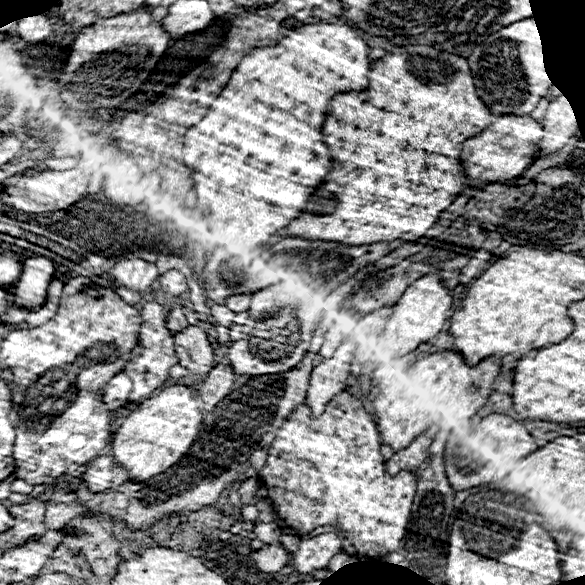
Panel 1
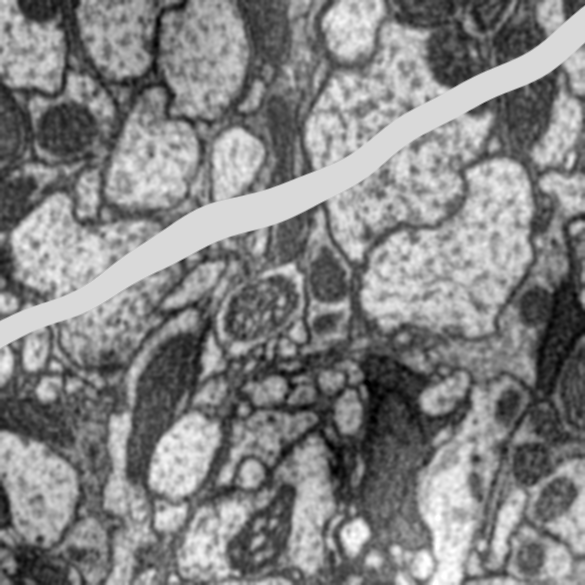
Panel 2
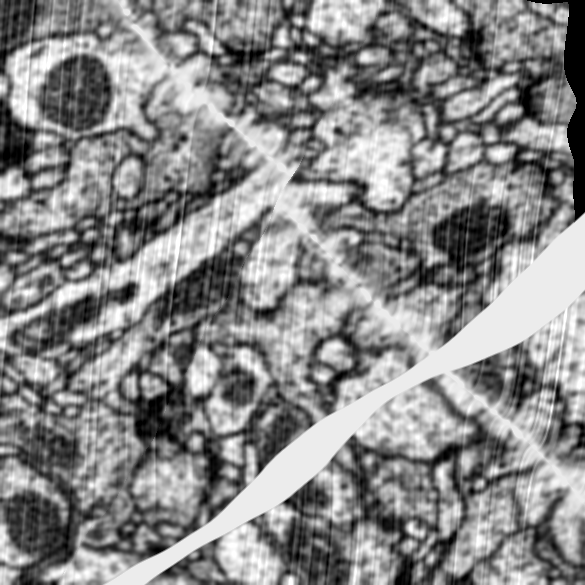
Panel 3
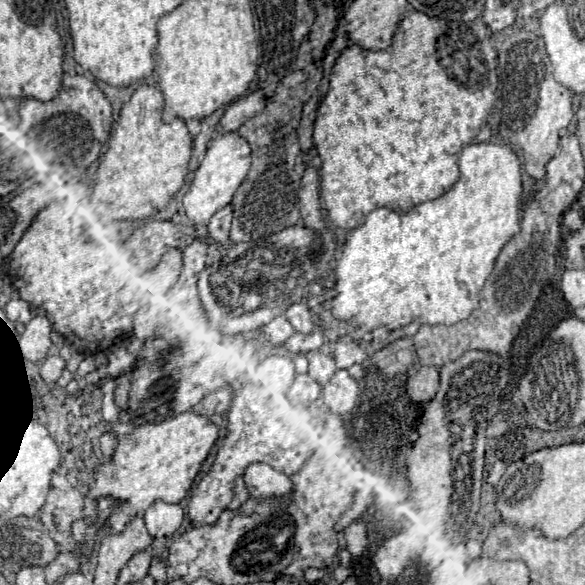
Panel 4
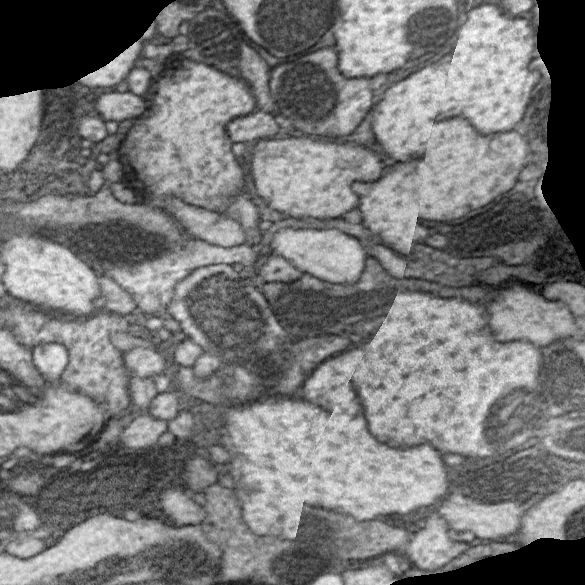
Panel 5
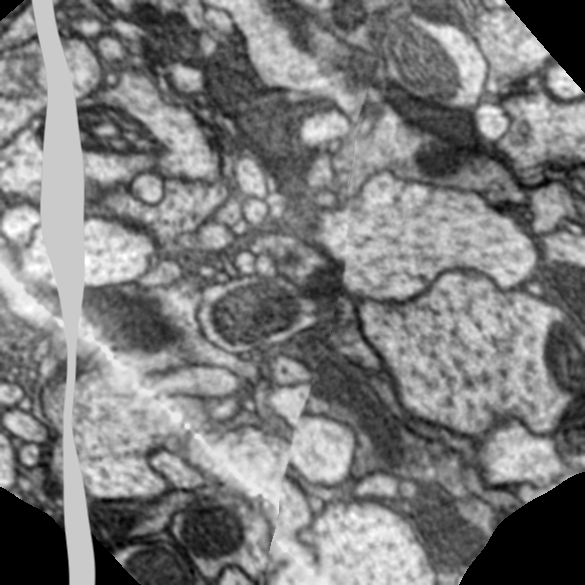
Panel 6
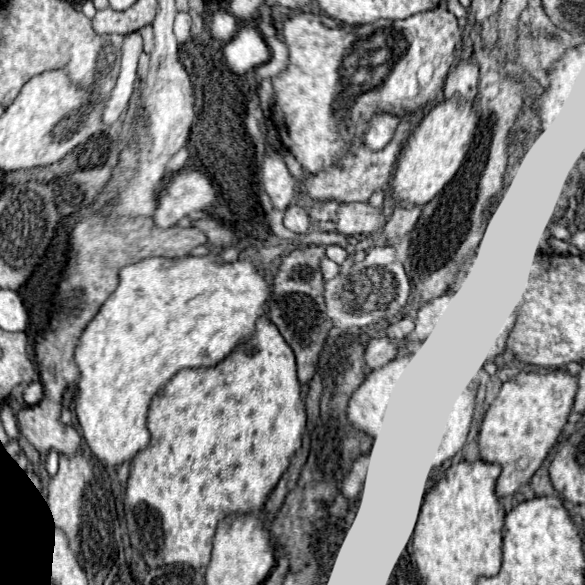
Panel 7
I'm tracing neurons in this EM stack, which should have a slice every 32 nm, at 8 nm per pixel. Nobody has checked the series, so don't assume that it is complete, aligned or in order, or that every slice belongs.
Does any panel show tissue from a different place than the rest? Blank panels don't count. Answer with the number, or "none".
3

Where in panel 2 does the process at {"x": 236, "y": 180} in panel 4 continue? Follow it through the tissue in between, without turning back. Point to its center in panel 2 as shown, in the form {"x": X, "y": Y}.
{"x": 236, "y": 159}

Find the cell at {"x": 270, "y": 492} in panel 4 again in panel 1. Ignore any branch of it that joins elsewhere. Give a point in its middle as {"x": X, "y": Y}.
{"x": 116, "y": 392}

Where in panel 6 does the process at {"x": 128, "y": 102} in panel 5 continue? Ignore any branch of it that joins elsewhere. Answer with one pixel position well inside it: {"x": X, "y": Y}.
{"x": 27, "y": 427}

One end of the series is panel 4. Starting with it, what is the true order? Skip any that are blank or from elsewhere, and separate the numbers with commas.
4, 5, 6, 2, 7, 1

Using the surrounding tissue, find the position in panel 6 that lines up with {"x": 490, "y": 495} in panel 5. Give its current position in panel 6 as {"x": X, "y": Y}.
{"x": 579, "y": 276}

